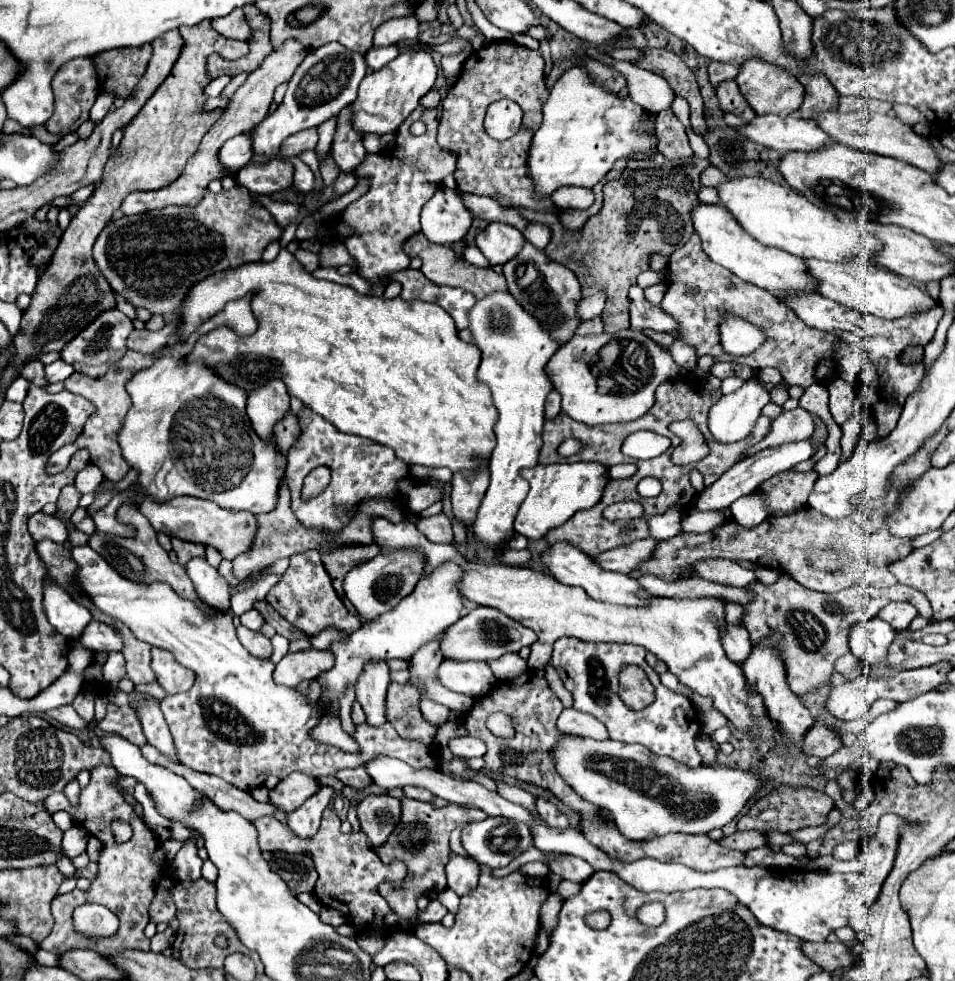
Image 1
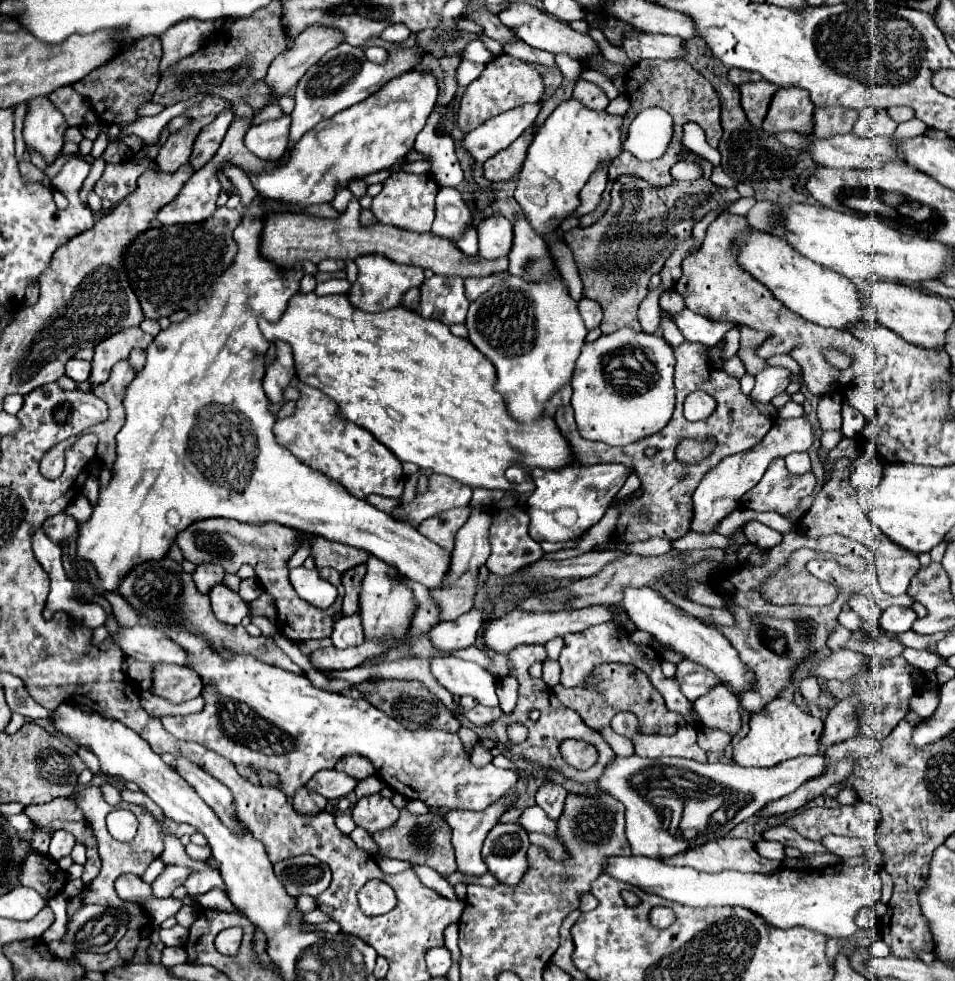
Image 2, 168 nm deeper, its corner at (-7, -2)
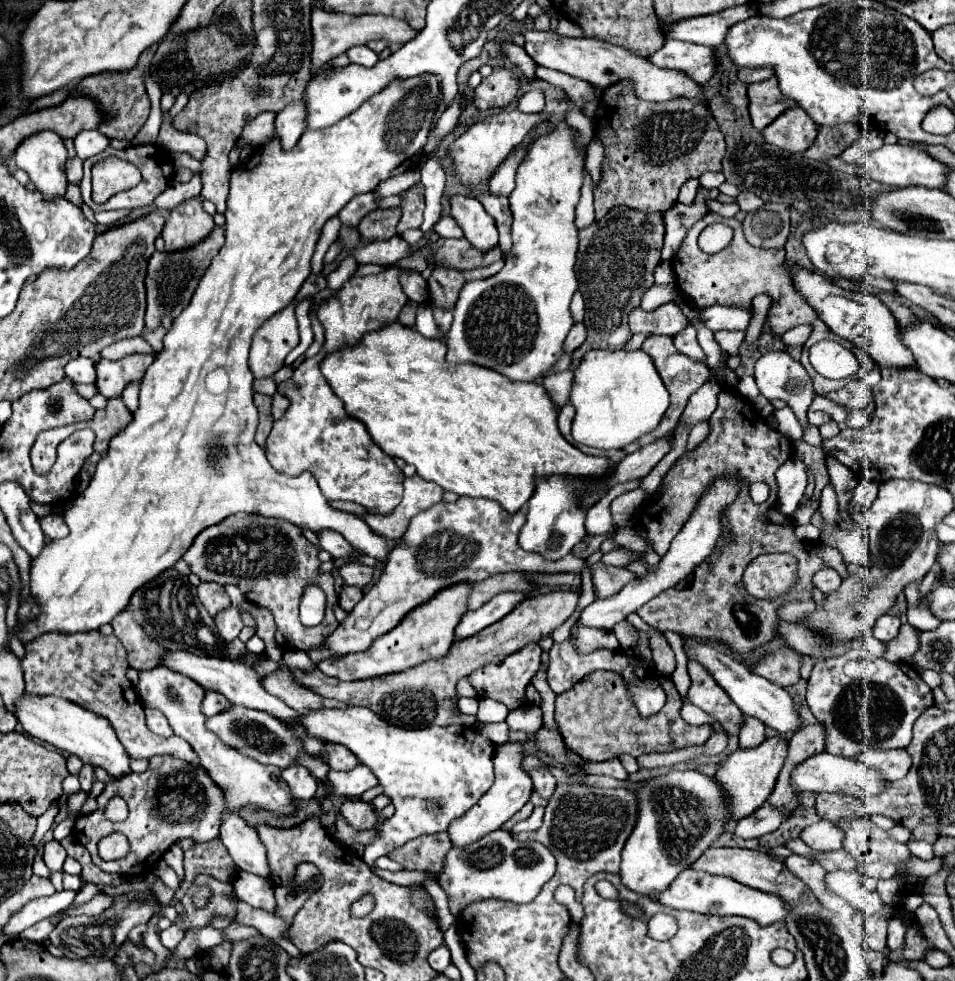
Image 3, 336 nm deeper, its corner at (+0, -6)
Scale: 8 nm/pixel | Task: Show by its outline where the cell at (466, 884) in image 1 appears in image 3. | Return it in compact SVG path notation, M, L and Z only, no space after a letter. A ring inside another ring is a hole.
M504 744L496 754L494 754L494 772L496 772L496 782L494 786L480 798L476 806L472 806L464 816L456 818L448 826L448 834L452 840L452 846L456 848L466 848L468 844L474 844L476 840L484 838L486 834L498 830L508 818L512 818L530 798L532 794L532 780L530 776L520 768L522 762L522 746L520 744Z

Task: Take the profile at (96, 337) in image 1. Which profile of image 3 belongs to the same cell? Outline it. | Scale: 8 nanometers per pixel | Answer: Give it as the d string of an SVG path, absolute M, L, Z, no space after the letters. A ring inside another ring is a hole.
M128 354L120 360L102 358L96 362L96 388L102 396L120 396L124 386L132 380L140 380L146 368L152 364L152 354Z

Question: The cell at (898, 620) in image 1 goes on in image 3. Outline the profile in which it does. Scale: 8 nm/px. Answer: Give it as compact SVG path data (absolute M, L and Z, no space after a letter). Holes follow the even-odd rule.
M884 614L880 616L880 620L876 620L876 628L874 628L874 638L878 638L880 642L890 642L900 628L900 618L892 616L892 614Z

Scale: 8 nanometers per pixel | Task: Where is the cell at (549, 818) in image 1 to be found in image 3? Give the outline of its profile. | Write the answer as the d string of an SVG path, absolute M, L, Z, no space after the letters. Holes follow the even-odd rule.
M546 766L532 770L530 776L532 776L532 782L534 782L534 792L536 792L538 796L542 796L544 800L550 800L550 798L552 798L552 792L556 790L556 780L554 780L554 776L546 770Z

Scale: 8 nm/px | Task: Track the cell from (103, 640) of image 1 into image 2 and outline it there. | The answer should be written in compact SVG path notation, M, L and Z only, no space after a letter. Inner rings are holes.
M135 626L135 628L119 628L119 634L113 634L113 640L121 646L121 650L141 662L157 664L179 664L187 666L187 652L175 644L163 632L149 628L149 626Z

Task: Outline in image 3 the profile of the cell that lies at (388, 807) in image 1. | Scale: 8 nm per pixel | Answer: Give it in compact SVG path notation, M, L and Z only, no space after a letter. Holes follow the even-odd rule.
M346 800L340 808L340 814L354 830L376 828L376 822L378 822L378 812L374 804L362 802L362 800Z

